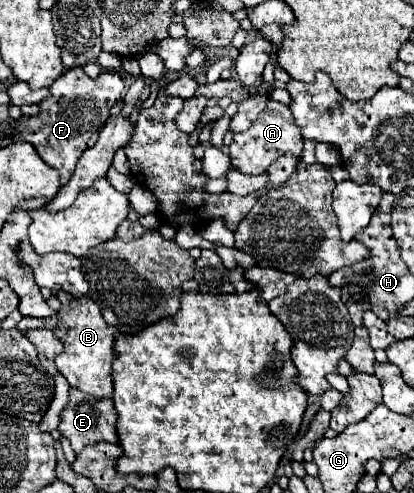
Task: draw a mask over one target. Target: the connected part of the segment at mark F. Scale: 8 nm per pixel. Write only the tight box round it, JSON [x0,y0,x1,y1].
[16,68,124,186]

